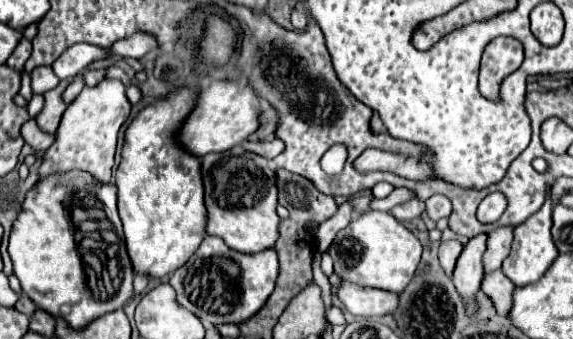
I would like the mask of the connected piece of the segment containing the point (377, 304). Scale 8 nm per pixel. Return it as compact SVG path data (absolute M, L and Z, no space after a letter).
M341 280L341 284L337 286L337 298L341 300L343 308L347 308L347 312L359 318L391 314L399 306L397 294L377 288L365 288L349 280Z

